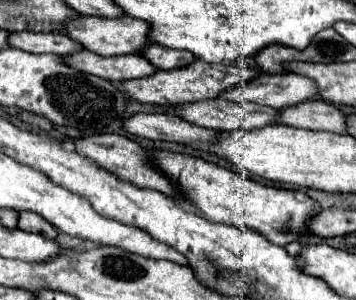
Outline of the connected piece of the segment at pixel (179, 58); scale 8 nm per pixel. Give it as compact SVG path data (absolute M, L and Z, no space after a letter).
M149 46L149 50L145 50L147 60L157 66L159 70L175 70L175 68L185 68L189 64L193 64L197 58L193 56L193 52L185 52L185 50L173 50L173 48L165 48L165 46Z

